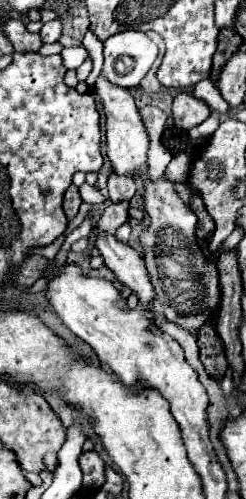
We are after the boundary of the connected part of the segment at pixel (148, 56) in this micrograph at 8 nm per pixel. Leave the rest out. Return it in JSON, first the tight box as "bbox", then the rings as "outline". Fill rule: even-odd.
{"bbox":[103,30,157,88],"outline":[[[137,30],[119,32],[103,42],[103,76],[123,88],[135,88],[157,58],[157,46]]]}

